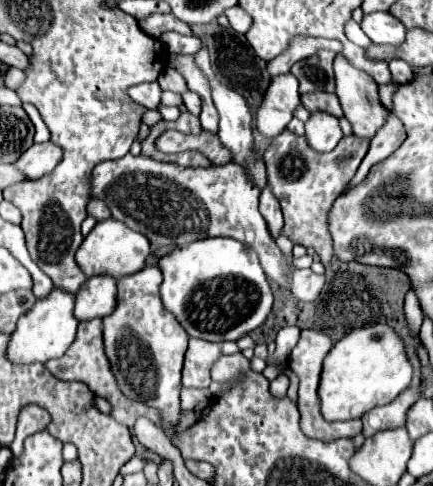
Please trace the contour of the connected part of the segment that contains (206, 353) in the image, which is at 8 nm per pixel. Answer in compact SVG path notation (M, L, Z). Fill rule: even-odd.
M191 337L182 369L183 387L205 384L209 386L212 382L211 367L219 357L221 357L221 345Z

